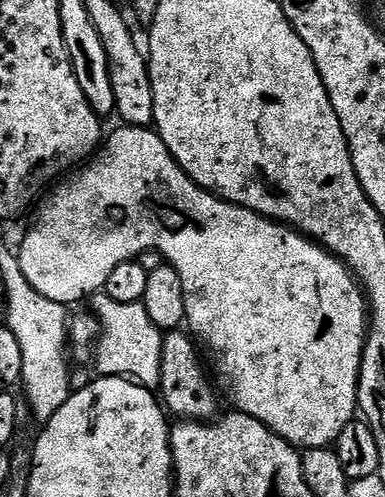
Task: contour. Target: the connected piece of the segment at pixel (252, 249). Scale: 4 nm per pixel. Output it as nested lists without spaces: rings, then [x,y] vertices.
[[[118,125],[111,135],[109,132],[105,136],[97,158],[79,166],[69,178],[62,182],[59,182],[37,204],[36,210],[33,212],[33,215],[35,214],[34,224],[27,229],[26,236],[22,239],[22,248],[18,247],[16,251],[20,269],[23,270],[28,284],[32,285],[32,288],[42,293],[44,297],[48,297],[49,300],[65,305],[78,303],[85,295],[90,297],[101,292],[120,262],[118,250],[122,247],[122,231],[131,231],[130,247],[132,250],[150,251],[155,247],[166,258],[163,260],[169,266],[174,267],[176,273],[180,273],[180,285],[184,285],[184,297],[186,298],[186,323],[200,343],[200,338],[202,338],[201,346],[203,348],[206,346],[210,350],[210,355],[214,358],[214,367],[218,370],[223,385],[230,387],[231,393],[234,394],[233,406],[237,410],[243,411],[245,415],[256,417],[256,421],[263,423],[269,431],[274,431],[281,439],[285,439],[287,443],[298,449],[330,447],[337,440],[339,433],[355,418],[356,412],[359,410],[358,378],[368,334],[368,300],[350,268],[337,255],[330,254],[322,244],[315,243],[301,231],[293,230],[286,224],[279,223],[277,219],[269,219],[252,209],[244,209],[240,205],[219,199],[213,191],[205,191],[203,187],[197,187],[188,177],[188,173],[184,173],[184,169],[174,160],[168,145],[164,145],[157,130],[150,127]]]

